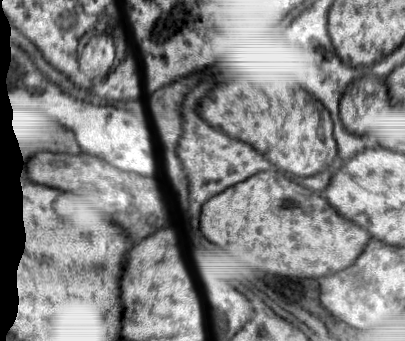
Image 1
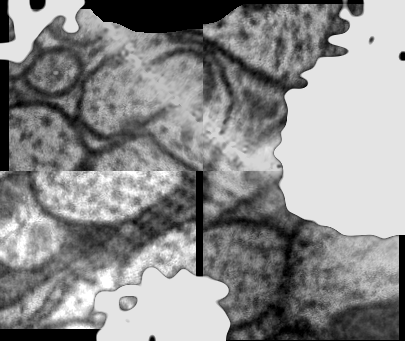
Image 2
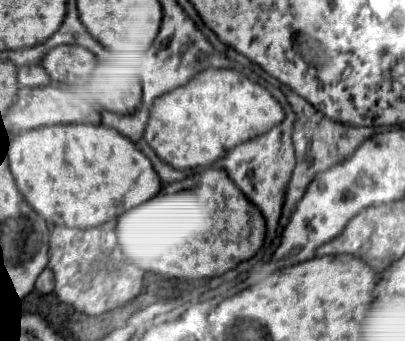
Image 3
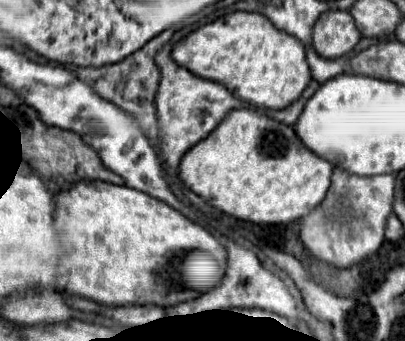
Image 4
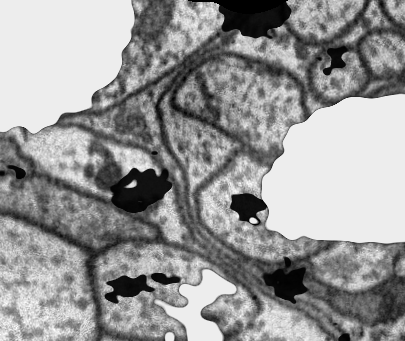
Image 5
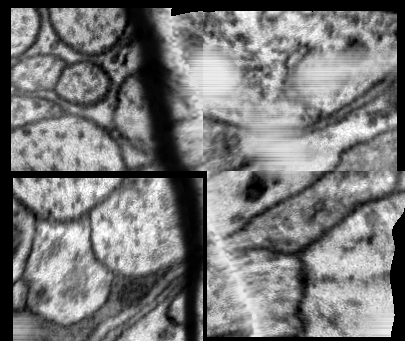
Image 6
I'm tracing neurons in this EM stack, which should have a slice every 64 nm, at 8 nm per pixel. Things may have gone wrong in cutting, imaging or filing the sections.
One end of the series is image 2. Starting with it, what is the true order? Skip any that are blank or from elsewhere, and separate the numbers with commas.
2, 5, 6, 1, 3, 4

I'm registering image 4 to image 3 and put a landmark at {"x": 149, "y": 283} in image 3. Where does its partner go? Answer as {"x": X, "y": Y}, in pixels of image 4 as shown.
{"x": 296, "y": 232}

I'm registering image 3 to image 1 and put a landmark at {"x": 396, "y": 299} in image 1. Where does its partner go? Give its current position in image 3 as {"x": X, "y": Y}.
{"x": 64, "y": 282}

